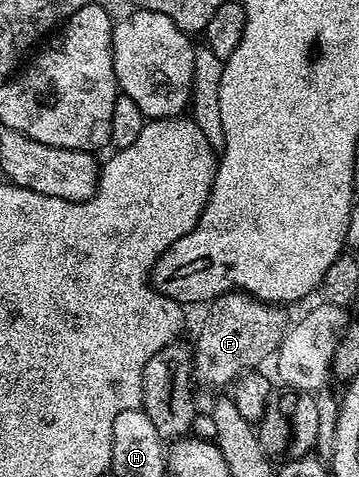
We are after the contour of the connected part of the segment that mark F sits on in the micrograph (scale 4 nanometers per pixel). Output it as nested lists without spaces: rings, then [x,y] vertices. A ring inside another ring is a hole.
[[[240,290],[212,299],[206,311],[203,328],[193,339],[194,382],[203,387],[230,388],[243,372],[258,368],[267,358],[268,362],[278,352],[289,326],[282,306],[262,303]]]

